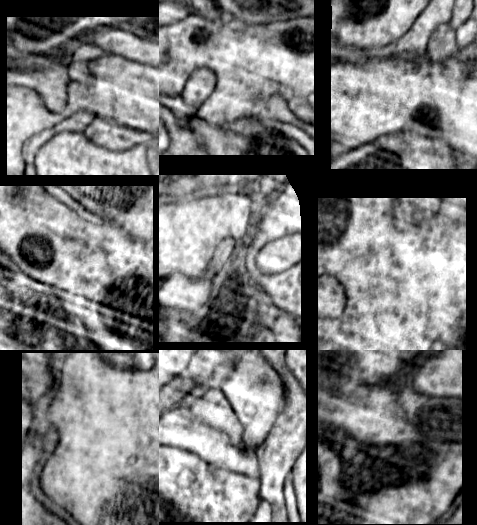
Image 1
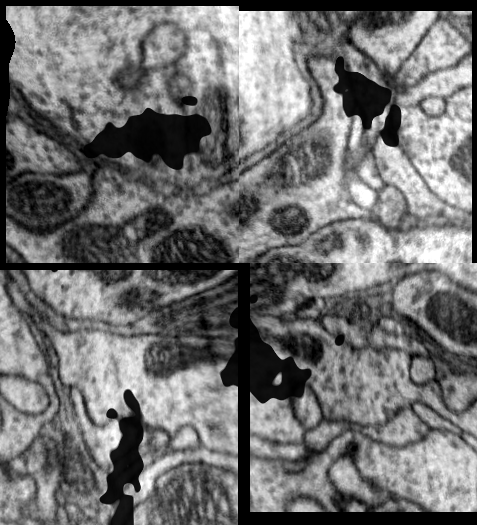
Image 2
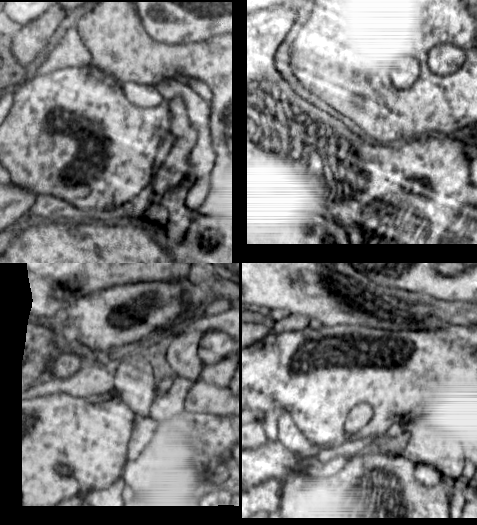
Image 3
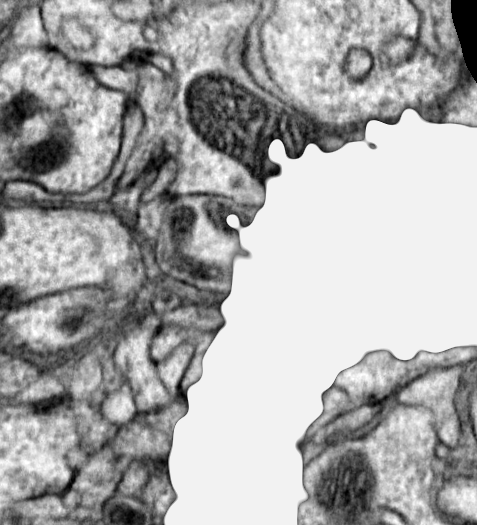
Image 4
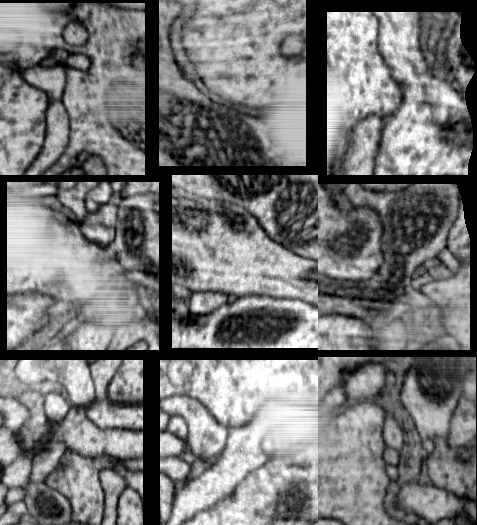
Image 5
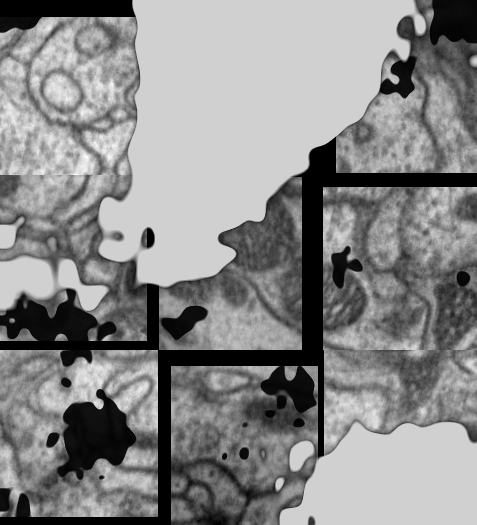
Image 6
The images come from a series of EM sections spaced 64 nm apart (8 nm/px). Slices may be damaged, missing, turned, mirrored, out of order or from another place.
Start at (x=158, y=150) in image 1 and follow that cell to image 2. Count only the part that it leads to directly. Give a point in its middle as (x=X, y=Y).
(x=342, y=473)

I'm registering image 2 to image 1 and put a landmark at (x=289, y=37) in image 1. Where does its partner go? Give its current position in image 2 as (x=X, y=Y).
(x=175, y=356)

